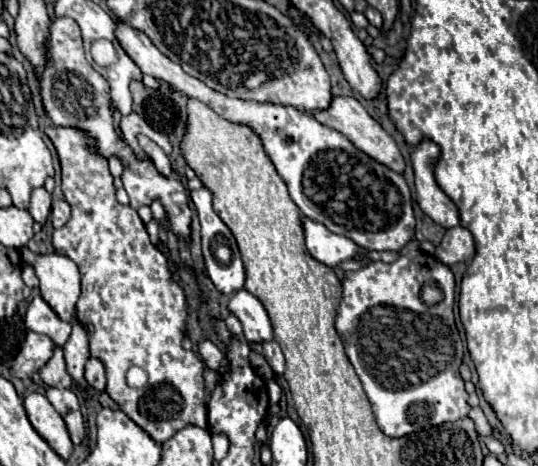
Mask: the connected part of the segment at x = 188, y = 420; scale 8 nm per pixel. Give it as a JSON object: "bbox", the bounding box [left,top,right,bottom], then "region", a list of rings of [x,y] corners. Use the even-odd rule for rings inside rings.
{"bbox":[48,126,208,442],"region":[[[48,126],[48,138],[56,146],[62,166],[62,192],[72,208],[72,218],[52,234],[56,252],[68,256],[80,270],[82,294],[76,304],[76,320],[88,332],[90,356],[102,360],[106,370],[108,396],[128,414],[140,428],[144,428],[156,442],[166,442],[178,430],[186,426],[208,426],[206,412],[206,386],[204,386],[204,362],[190,350],[182,348],[186,338],[188,306],[186,294],[178,282],[172,280],[168,258],[150,242],[144,222],[132,206],[122,206],[116,200],[116,188],[108,170],[108,160],[94,150],[94,138],[86,136],[80,128]],[[132,366],[140,366],[148,372],[148,384],[144,388],[130,388],[126,372]]]}

